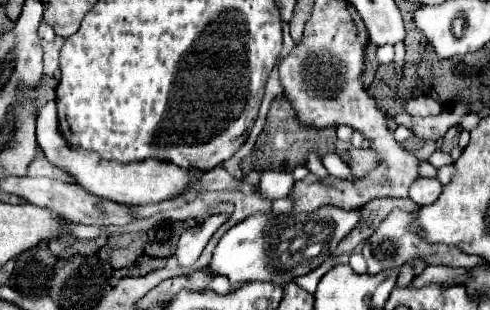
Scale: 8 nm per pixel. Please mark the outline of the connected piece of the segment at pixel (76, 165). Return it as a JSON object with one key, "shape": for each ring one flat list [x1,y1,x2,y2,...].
{"shape":[[54,100,46,103,38,111,36,138,46,160,52,166,68,172,82,190,86,190,88,194,94,194,98,198,122,202,128,206,146,206,146,204,170,200,170,198,182,194,188,188,188,184,192,182,192,178,200,176,198,170,184,170,184,168,178,168,174,164,166,164,166,162,152,160,152,158,144,160,144,162,134,162,134,164,120,164,120,162,104,162,96,152,72,148,60,132]]}

